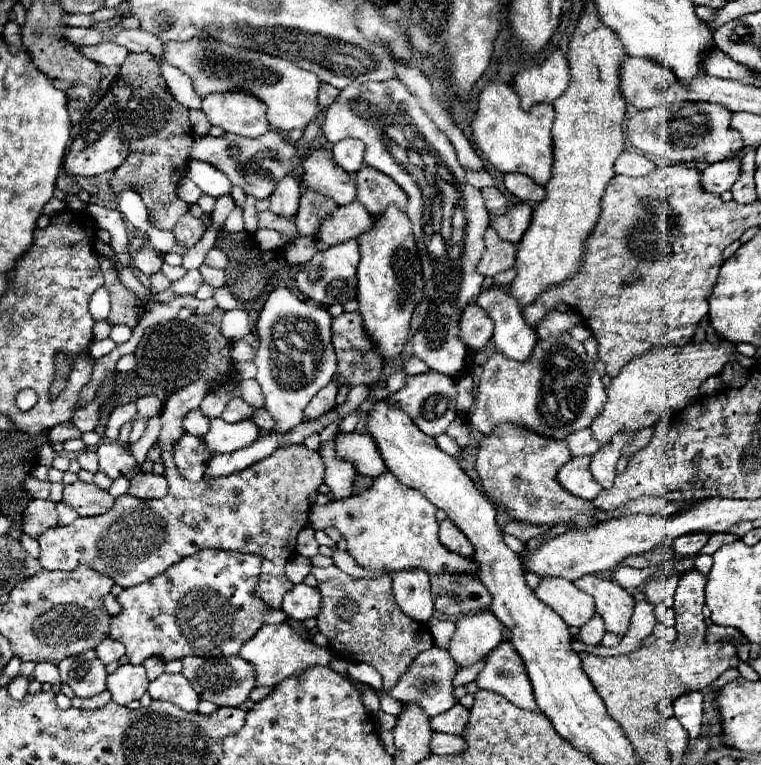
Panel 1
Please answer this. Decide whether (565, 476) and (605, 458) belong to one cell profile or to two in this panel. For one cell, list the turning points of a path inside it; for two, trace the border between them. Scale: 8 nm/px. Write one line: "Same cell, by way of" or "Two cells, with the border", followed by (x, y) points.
Two cells, with the border (591, 456), (590, 471), (592, 472), (594, 479), (596, 479), (596, 481), (603, 488)

